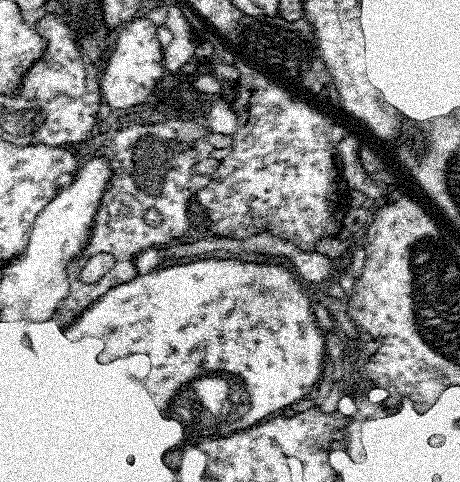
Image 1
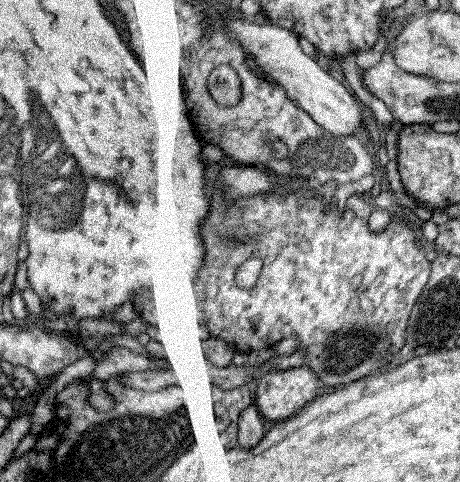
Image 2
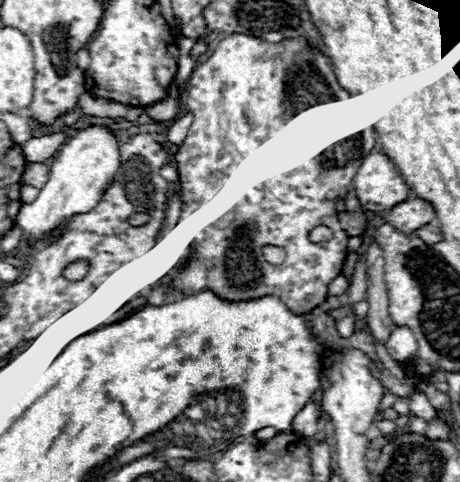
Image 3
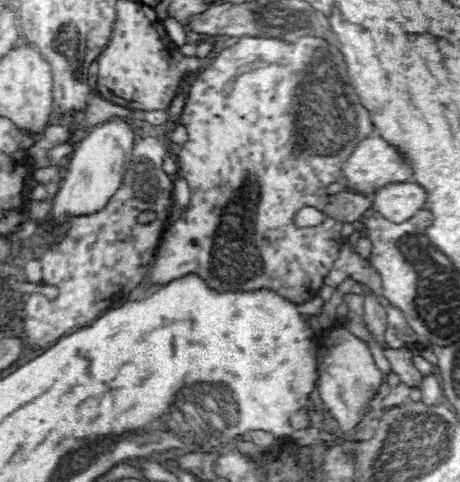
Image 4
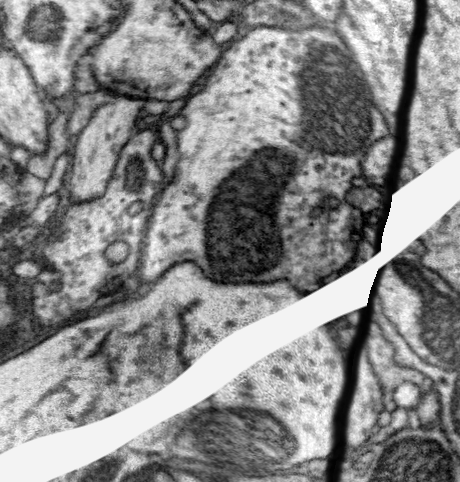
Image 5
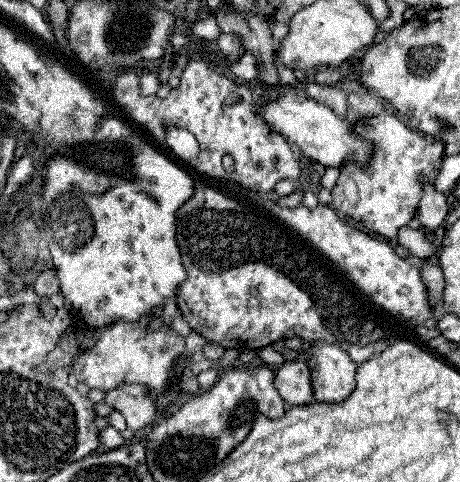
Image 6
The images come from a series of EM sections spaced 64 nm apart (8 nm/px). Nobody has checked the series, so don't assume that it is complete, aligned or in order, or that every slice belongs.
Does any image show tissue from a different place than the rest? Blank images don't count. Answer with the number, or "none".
none

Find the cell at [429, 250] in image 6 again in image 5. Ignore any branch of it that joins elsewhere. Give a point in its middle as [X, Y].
[227, 31]

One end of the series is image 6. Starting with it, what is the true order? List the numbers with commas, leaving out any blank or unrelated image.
6, 5, 4, 3, 2, 1

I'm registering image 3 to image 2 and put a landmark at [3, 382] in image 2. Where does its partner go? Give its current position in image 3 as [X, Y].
[394, 435]

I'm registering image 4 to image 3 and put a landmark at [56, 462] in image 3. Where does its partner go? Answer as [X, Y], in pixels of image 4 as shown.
[37, 443]

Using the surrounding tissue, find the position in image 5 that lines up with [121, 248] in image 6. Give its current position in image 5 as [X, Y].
[282, 383]

